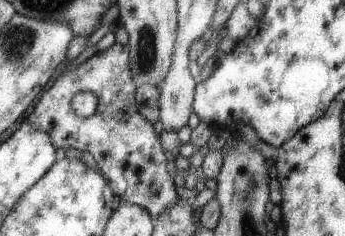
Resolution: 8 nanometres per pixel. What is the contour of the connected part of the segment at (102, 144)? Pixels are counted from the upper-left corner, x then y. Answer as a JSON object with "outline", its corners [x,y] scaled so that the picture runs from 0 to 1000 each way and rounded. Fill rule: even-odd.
{"outline":[[[330,182],[299,216],[281,216],[264,246],[255,246],[235,280],[183,301],[165,339],[142,369],[139,386],[107,428],[96,479],[75,492],[72,517],[142,564],[142,585],[165,627],[186,640],[212,627],[235,644],[258,644],[287,703],[293,729],[336,809],[339,831],[362,860],[406,873],[429,886],[446,919],[467,924],[467,911],[490,881],[513,864],[513,814],[501,754],[484,720],[484,653],[464,581],[449,568],[443,530],[417,492],[409,492],[403,432],[394,424],[394,352],[386,339],[383,284],[374,271],[374,203],[348,182]],[[229,390],[270,390],[287,424],[281,475],[258,500],[229,500],[206,466],[206,424]]]}

